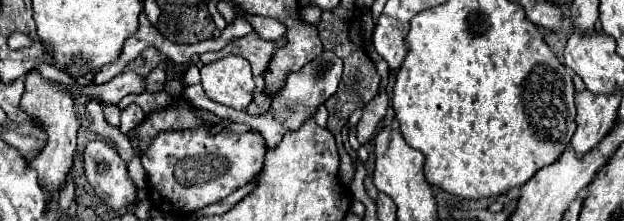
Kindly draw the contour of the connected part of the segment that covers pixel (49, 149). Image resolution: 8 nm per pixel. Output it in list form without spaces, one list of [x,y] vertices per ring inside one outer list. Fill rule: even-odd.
[[[31,70],[25,74],[25,94],[21,98],[21,108],[25,112],[29,112],[31,116],[37,116],[37,120],[43,124],[45,132],[47,132],[47,146],[35,156],[35,160],[29,162],[29,166],[33,170],[37,170],[39,174],[39,182],[41,186],[57,198],[57,192],[61,188],[61,184],[65,182],[67,172],[71,170],[73,164],[73,154],[75,154],[75,146],[77,146],[77,130],[79,130],[79,120],[75,114],[75,102],[73,96],[59,84],[59,82],[51,82],[45,80],[39,70]]]

